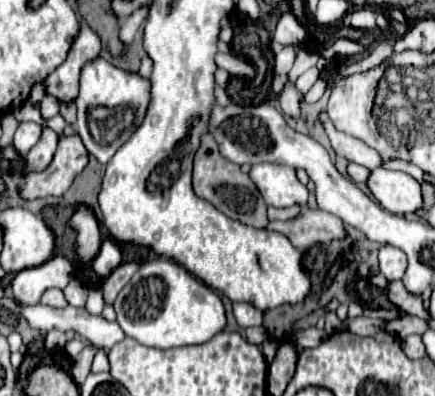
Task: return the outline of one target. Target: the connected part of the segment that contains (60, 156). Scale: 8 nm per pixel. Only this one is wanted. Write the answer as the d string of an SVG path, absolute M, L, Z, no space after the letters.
M78 136L60 138L58 150L54 154L54 160L50 166L42 172L28 172L20 182L20 192L24 198L42 198L42 196L62 196L74 176L82 172L82 168L88 164L88 152L84 150L84 144Z

